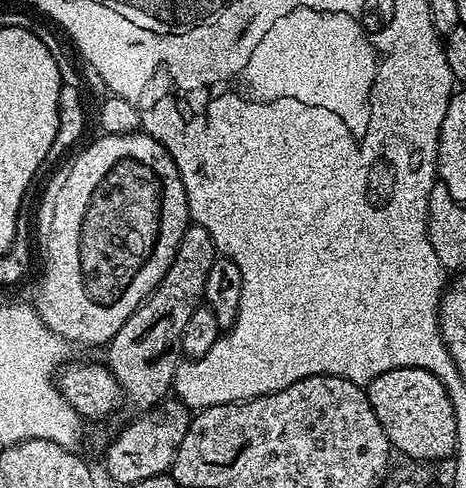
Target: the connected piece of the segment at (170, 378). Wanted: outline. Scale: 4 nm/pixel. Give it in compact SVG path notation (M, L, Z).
M190 224L183 232L183 240L177 249L173 263L157 285L157 289L141 303L138 310L119 328L108 347L108 365L121 385L126 399L137 402L138 411L145 412L158 405L170 393L179 369L179 347L183 327L191 312L202 301L207 272L215 257L211 236L199 225Z

